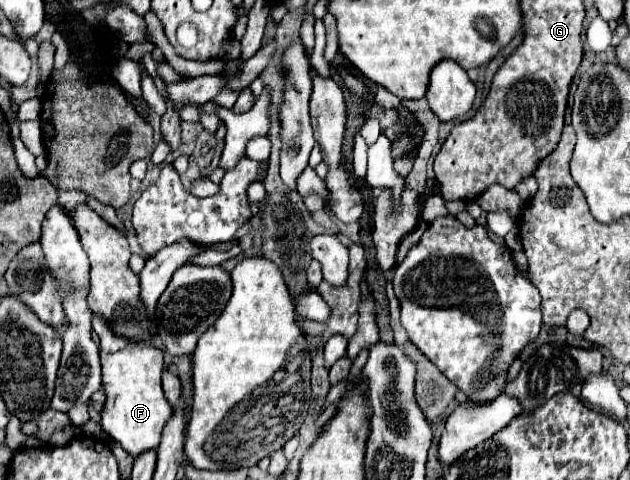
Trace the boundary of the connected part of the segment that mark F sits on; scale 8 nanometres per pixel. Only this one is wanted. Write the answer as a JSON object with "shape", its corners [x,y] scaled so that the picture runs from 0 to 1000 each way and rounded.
{"shape":[[[146,656],[146,685],[159,702],[162,727],[162,810],[168,819],[159,873],[162,894],[210,952],[232,935],[248,935],[257,890],[273,860],[273,844],[263,835],[254,802],[254,777],[260,769],[257,731],[238,710],[203,710],[184,698],[162,656]]]}

